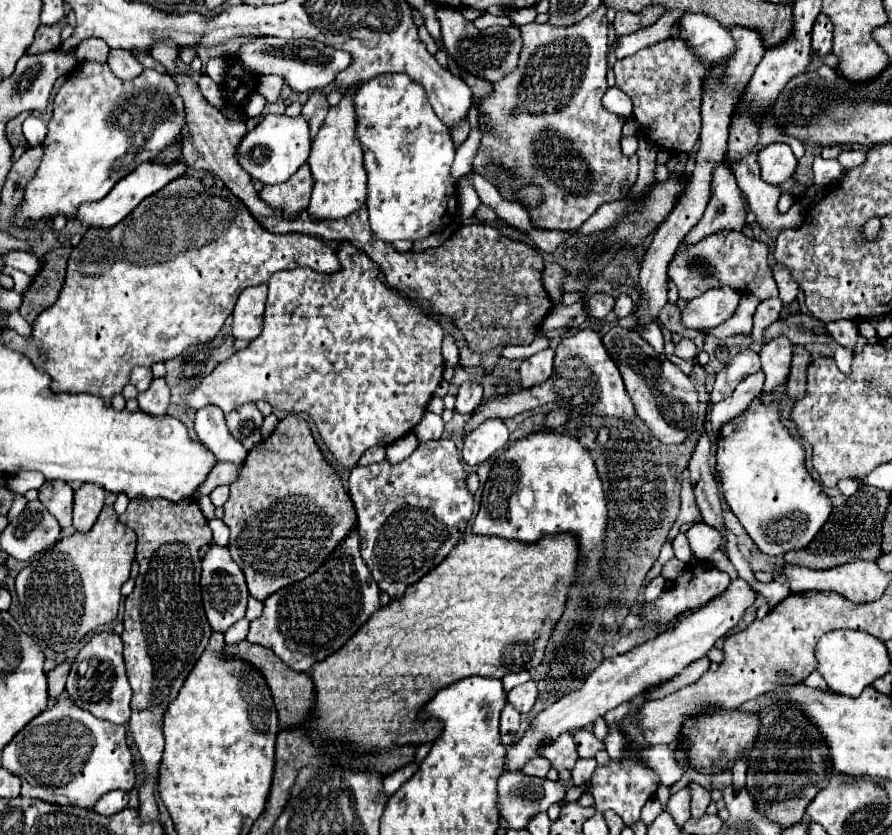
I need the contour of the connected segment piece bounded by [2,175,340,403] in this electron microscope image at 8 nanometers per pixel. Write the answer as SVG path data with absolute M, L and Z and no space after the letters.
M182 175L174 181L170 181L164 189L160 189L158 193L146 197L124 221L120 221L118 225L110 227L110 229L102 229L102 227L90 227L84 235L82 241L72 249L72 255L68 259L68 271L66 271L66 281L64 287L60 291L58 301L44 309L36 323L32 325L34 333L30 339L20 337L16 331L6 329L2 331L2 339L10 349L22 351L26 357L30 357L30 361L40 369L46 371L52 377L52 391L68 391L68 393L92 393L102 397L104 401L112 401L112 395L122 391L124 383L128 383L130 379L130 371L136 365L142 367L152 367L158 361L168 361L176 355L180 355L180 351L184 351L190 345L196 343L204 343L210 341L218 335L218 331L222 329L224 321L228 319L228 315L234 309L234 303L238 299L238 295L248 287L248 285L258 285L258 283L266 283L276 271L282 269L296 269L296 267L310 267L314 271L320 273L334 273L340 269L340 261L336 259L336 251L330 249L328 243L324 243L318 237L312 235L300 235L300 233L286 233L286 235L276 235L270 231L264 231L264 227L260 227L260 223L252 217L252 213L248 211L248 207L244 207L244 203L240 199L236 199L232 195L232 191L228 191L228 187L204 187L200 179L196 179L194 175Z

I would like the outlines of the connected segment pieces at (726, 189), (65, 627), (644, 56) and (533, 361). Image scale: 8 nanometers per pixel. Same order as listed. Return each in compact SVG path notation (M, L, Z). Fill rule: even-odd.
M718 163L716 165L716 171L712 173L712 199L708 201L708 207L700 219L700 223L696 223L696 227L692 227L692 231L684 237L682 245L684 247L690 247L690 245L696 245L698 239L704 239L712 233L718 233L718 231L742 231L746 227L746 213L748 213L748 205L742 201L742 193L736 185L736 179L732 175L732 171L728 171L724 167L724 163Z
M106 505L90 531L62 537L54 547L50 547L40 557L36 557L28 567L24 567L16 577L16 593L20 597L20 603L24 605L24 619L34 637L48 649L62 653L74 647L88 631L112 623L118 615L118 607L122 601L120 587L130 577L130 567L134 563L136 553L134 547L136 547L134 531L124 523L120 523L116 511Z
M666 39L620 59L614 65L616 87L634 101L634 117L642 133L654 143L680 143L680 153L690 153L700 137L700 105L704 67L680 39Z
M544 349L544 351L524 359L520 365L518 387L528 389L538 383L544 383L552 375L552 363L554 363L554 349Z

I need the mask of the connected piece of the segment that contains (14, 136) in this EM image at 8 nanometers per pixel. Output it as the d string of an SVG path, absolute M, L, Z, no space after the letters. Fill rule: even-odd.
M24 111L24 113L20 113L16 119L12 119L12 121L8 123L8 139L10 139L12 147L26 145L26 139L24 139L24 135L22 135L22 123L24 123L24 119L30 117L30 115L32 115L32 111Z

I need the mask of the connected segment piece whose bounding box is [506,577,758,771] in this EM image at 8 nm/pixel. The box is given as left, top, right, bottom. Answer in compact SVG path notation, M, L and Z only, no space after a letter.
M734 579L726 591L722 591L720 597L712 599L700 611L694 611L686 619L682 619L676 627L664 631L652 641L646 641L634 649L630 649L624 655L606 659L594 669L584 687L580 691L574 691L570 695L564 695L558 699L554 705L550 705L546 711L538 713L526 731L526 735L520 739L520 743L508 747L506 755L506 771L520 771L532 757L538 755L538 747L542 741L552 741L564 731L574 731L574 729L584 729L586 725L594 723L598 717L604 717L606 711L618 707L624 701L630 701L632 697L640 695L642 691L648 691L650 687L656 687L676 675L682 673L692 661L704 657L714 643L724 637L732 627L738 625L742 619L744 611L752 607L758 599L758 591L744 579Z

